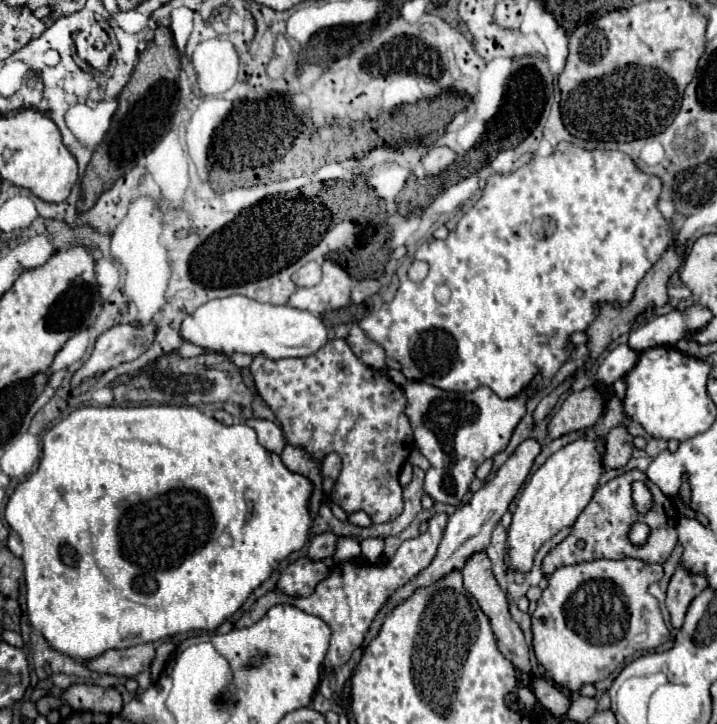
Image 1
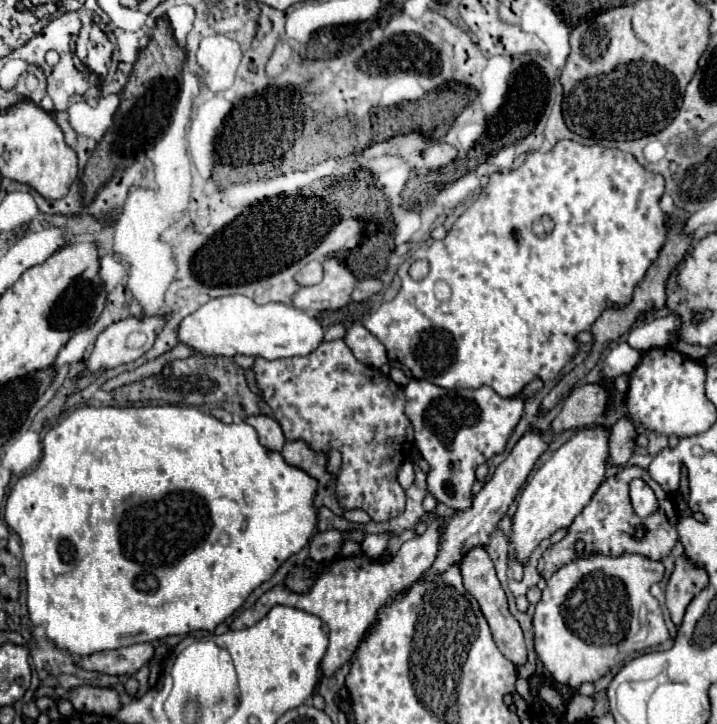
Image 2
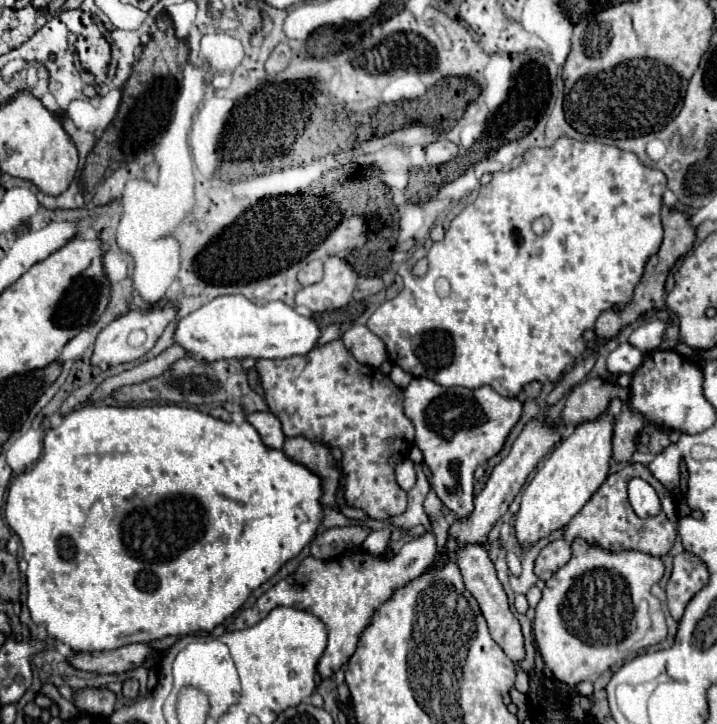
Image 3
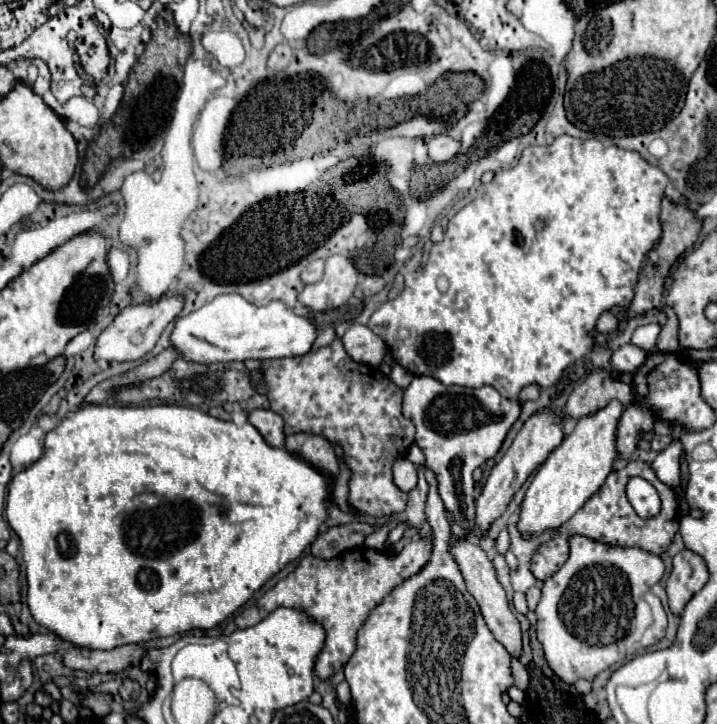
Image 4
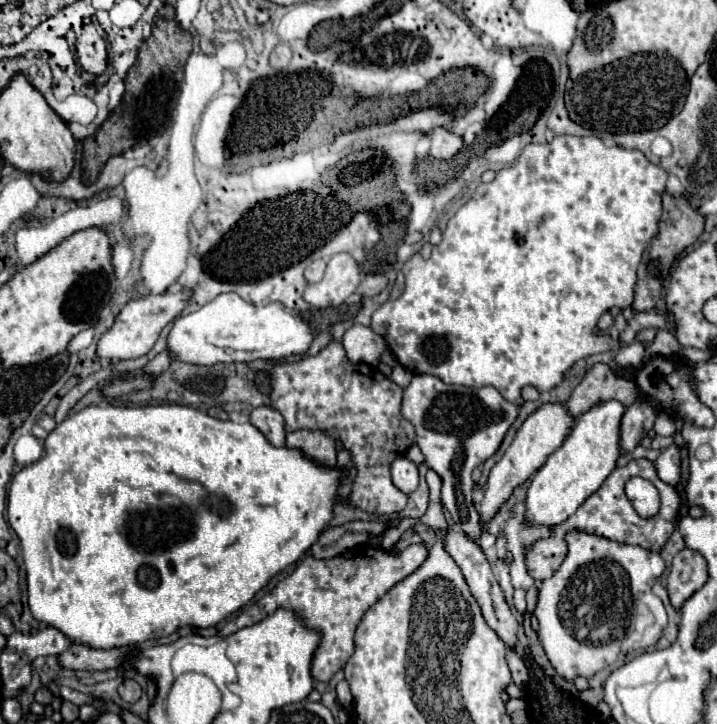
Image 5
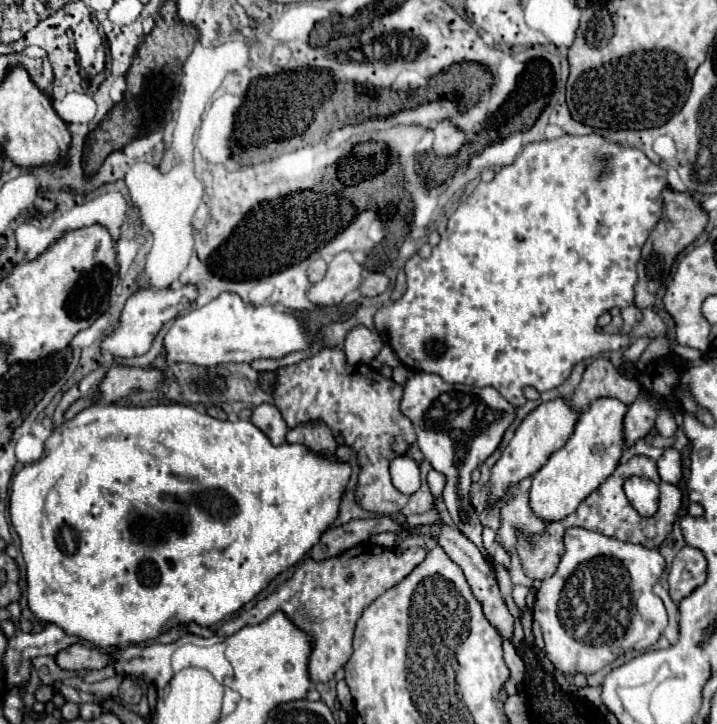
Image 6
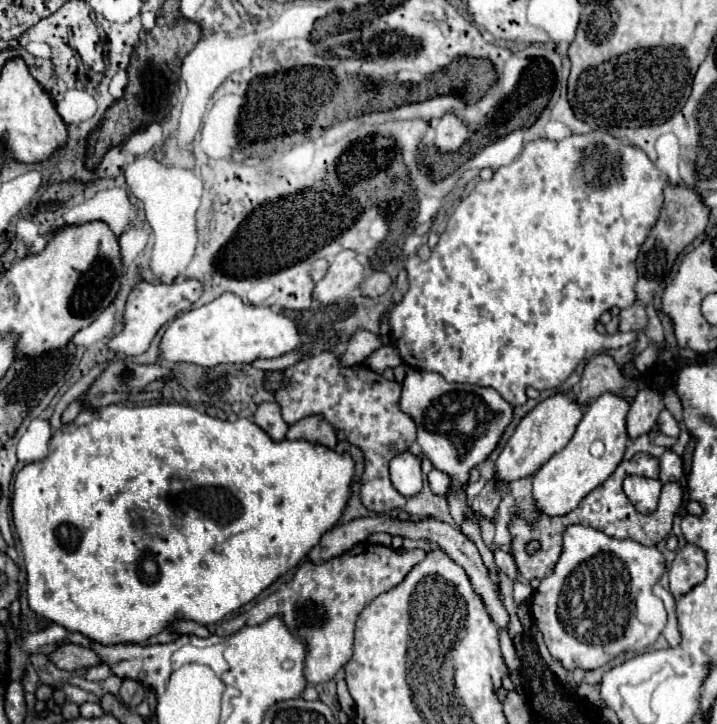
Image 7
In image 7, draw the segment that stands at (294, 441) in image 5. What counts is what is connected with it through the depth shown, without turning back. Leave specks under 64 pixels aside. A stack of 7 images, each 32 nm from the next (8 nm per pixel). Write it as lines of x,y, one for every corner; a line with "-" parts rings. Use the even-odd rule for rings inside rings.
310,416
310,418
296,422
294,426
290,426
286,438
288,440
308,440
312,444
322,444
326,448
336,446
334,428
320,416

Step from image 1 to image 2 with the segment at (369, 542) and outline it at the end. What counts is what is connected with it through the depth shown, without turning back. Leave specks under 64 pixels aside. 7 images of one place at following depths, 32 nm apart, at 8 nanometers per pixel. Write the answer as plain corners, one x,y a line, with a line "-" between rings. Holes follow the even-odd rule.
389,532
369,534
361,542
362,553
373,560
378,560
387,548

